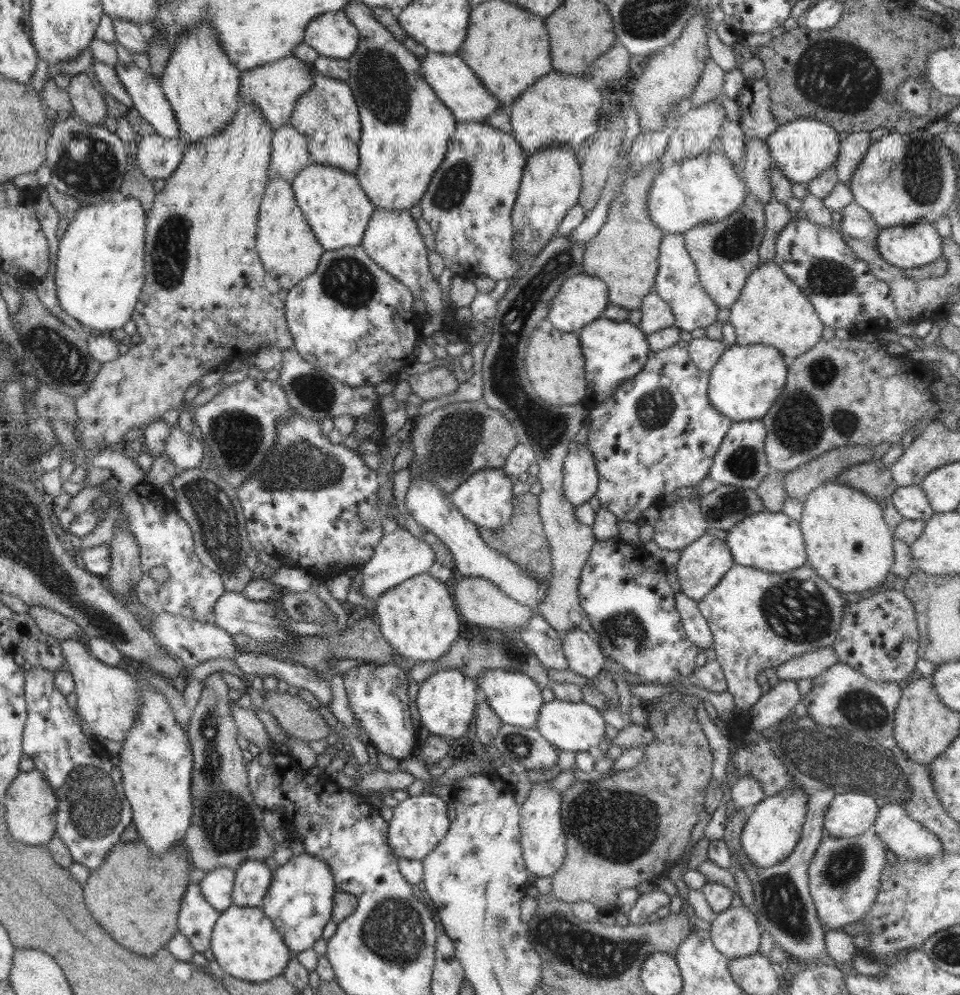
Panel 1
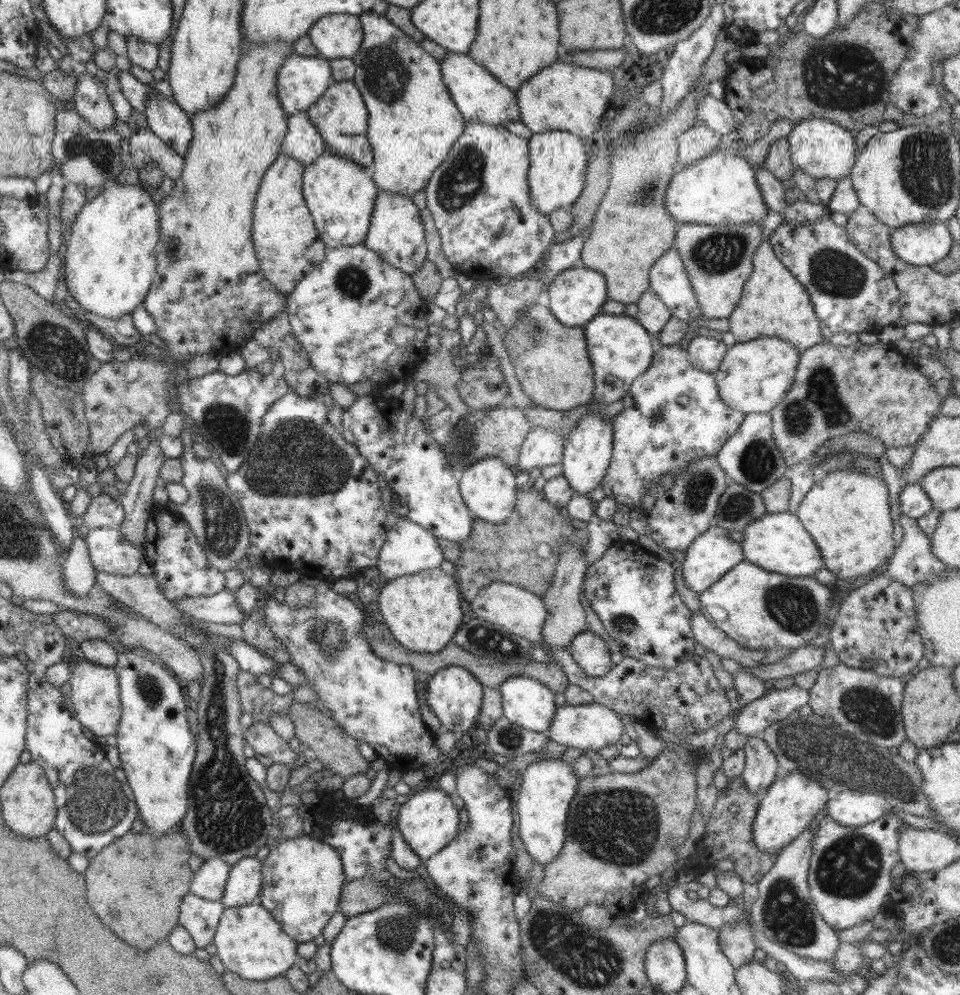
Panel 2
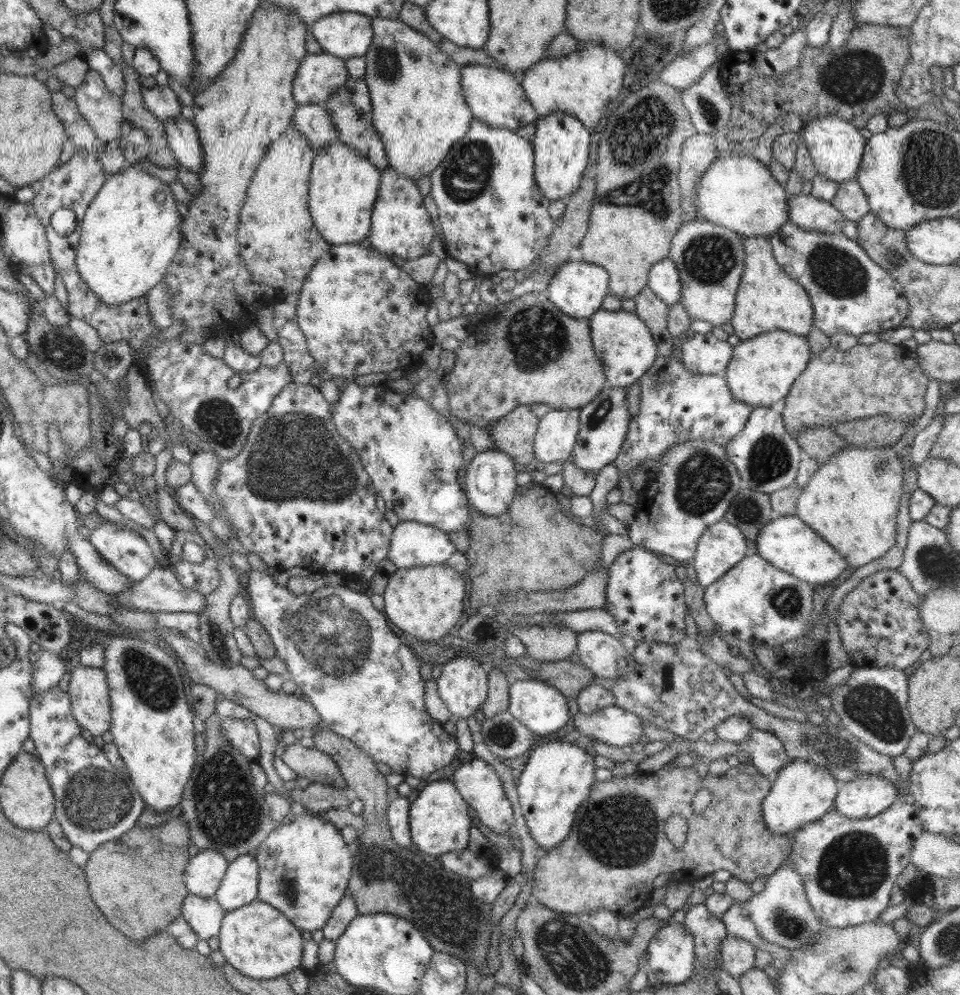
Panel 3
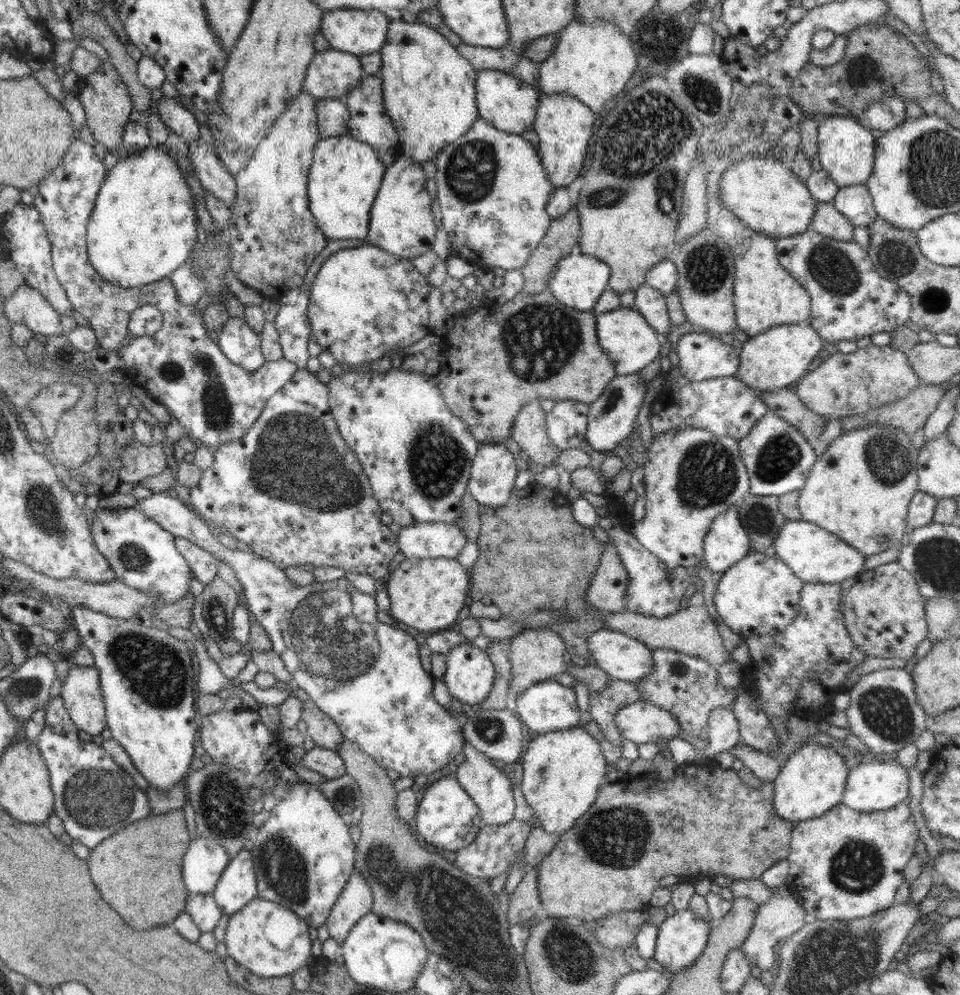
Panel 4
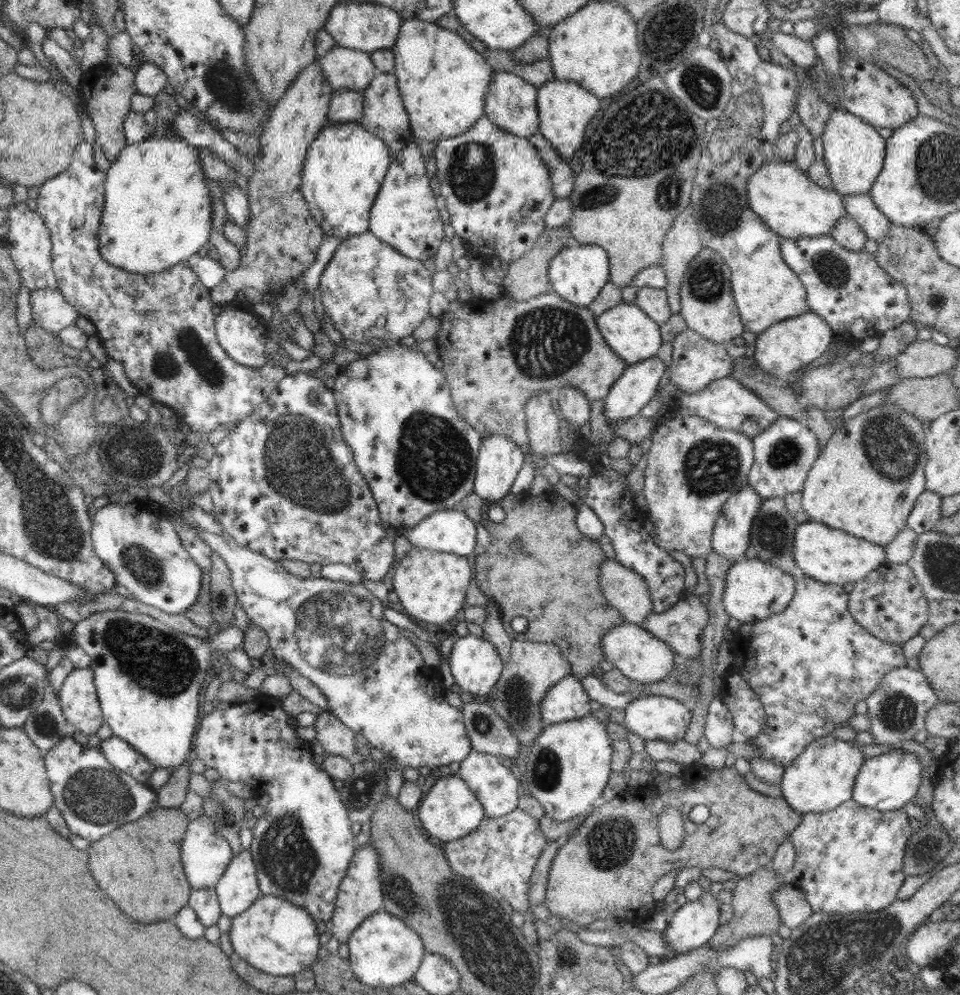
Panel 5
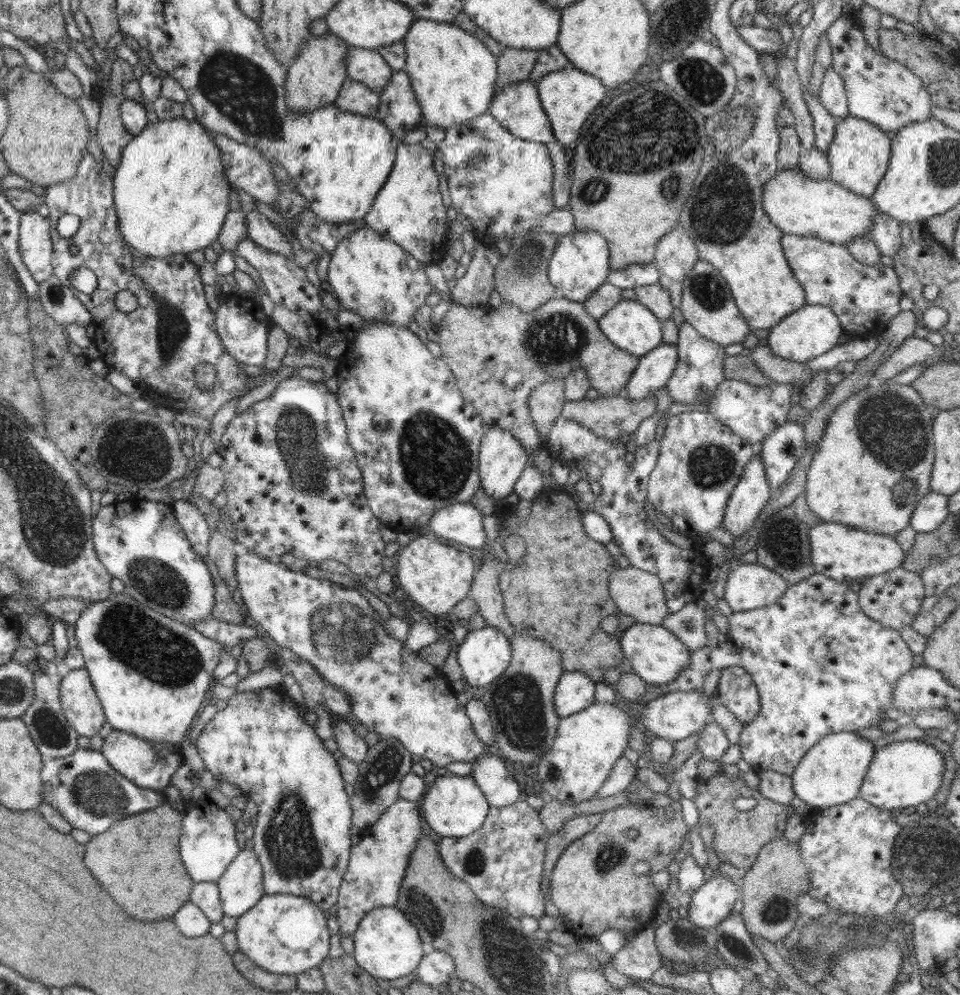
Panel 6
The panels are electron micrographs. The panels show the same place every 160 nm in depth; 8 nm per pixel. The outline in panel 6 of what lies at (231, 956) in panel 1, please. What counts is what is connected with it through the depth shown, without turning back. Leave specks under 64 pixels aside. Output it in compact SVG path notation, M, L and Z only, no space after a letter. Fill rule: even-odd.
M282 893L274 895L265 894L247 913L237 917L235 933L238 948L254 964L258 964L260 968L264 968L268 972L289 976L300 974L309 968L316 968L318 965L321 965L323 960L329 956L329 938L331 936L326 925L327 917L327 912L320 910L320 907L315 902L307 898ZM286 910L296 910L300 914L300 918L306 922L306 926L312 926L310 932L306 928L304 934L296 934L296 936L304 936L304 940L310 942L310 948L306 948L306 950L292 950L292 948L284 946L278 940L278 936L274 934L276 920Z

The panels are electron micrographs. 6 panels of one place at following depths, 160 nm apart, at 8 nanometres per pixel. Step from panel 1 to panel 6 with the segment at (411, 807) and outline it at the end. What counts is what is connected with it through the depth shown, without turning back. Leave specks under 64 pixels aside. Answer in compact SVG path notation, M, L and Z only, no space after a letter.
M445 774L435 779L424 795L424 820L428 826L443 837L465 837L476 832L486 821L489 804L484 793L471 776Z

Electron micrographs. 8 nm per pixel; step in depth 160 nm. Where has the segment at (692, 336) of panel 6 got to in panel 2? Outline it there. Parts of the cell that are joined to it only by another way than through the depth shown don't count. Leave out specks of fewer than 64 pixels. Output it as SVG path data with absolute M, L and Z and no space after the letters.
M696 336L688 345L689 362L698 370L715 373L729 349L723 341L718 342L710 336Z

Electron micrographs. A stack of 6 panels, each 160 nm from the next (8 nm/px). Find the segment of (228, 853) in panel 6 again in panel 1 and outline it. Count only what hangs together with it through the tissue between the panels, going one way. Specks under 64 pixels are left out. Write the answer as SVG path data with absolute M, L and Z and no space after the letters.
M217 866L206 873L198 883L204 898L221 913L233 905L235 871L227 866Z

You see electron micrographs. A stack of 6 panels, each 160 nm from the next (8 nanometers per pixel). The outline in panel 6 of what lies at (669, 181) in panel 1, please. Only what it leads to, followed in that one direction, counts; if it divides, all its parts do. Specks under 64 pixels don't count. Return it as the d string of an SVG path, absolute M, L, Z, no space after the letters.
M798 168L779 170L764 186L762 196L764 212L783 234L818 237L824 241L844 245L853 238L868 235L871 231L873 216L878 212L872 198L856 195L850 190L835 184L832 180L814 180L806 178Z

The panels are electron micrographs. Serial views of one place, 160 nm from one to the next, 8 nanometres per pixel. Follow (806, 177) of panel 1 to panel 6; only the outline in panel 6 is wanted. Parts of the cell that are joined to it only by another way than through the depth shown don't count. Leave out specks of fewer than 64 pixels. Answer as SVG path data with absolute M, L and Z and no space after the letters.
M849 115L838 120L834 140L826 153L831 168L830 180L856 195L871 198L888 170L891 139L870 122Z

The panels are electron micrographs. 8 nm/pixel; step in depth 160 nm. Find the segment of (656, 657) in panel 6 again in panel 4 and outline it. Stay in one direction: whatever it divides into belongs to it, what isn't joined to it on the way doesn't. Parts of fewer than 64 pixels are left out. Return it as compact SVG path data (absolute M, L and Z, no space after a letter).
M602 628L587 643L598 667L614 679L638 682L654 672L652 648L620 631Z

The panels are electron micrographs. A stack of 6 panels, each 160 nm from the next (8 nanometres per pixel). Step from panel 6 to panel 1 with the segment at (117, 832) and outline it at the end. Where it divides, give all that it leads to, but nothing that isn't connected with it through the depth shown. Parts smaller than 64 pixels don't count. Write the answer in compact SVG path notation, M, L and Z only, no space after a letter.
M140 839L118 841L104 864L94 870L84 886L84 902L100 926L124 948L152 956L164 948L176 932L180 900L189 885L189 852L184 844L174 844L164 854L152 852Z

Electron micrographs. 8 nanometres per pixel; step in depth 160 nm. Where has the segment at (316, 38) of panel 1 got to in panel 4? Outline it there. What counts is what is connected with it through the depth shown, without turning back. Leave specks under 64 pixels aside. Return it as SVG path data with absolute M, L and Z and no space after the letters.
M333 9L324 12L319 32L330 43L330 47L356 57L373 54L386 44L389 18L379 10Z

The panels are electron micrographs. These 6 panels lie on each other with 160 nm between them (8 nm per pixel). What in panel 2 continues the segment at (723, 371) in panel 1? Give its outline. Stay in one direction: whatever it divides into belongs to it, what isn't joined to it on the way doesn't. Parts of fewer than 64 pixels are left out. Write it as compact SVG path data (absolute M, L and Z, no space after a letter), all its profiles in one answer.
M761 337L729 347L713 377L726 406L742 414L766 413L783 401L790 390L799 363L799 350L777 337Z

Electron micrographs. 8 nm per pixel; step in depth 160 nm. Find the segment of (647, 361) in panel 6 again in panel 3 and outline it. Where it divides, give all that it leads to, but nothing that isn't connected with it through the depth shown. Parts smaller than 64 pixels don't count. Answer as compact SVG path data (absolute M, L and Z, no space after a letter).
M606 384L579 414L579 433L572 449L571 460L580 469L596 475L618 456L625 441L631 416L628 414L626 388Z

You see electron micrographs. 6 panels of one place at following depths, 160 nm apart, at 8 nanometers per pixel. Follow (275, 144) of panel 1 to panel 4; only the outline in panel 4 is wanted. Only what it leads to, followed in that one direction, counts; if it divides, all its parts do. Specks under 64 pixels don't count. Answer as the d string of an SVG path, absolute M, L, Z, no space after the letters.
M343 98L316 99L315 106L322 139L348 134L350 111Z

